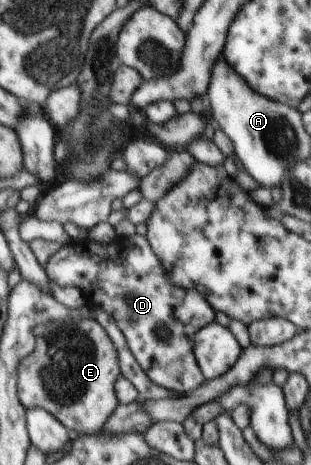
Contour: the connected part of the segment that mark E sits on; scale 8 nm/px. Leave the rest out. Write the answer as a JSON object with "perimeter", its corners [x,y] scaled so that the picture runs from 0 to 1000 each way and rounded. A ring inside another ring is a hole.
{"perimeter":[[[289,682],[248,697],[167,692],[148,712],[161,716],[154,738],[113,742],[109,759],[64,778],[61,860],[87,882],[145,880],[215,925],[248,927],[254,935],[322,933],[386,869],[367,837],[370,819],[389,809],[367,738],[341,710]]]}

